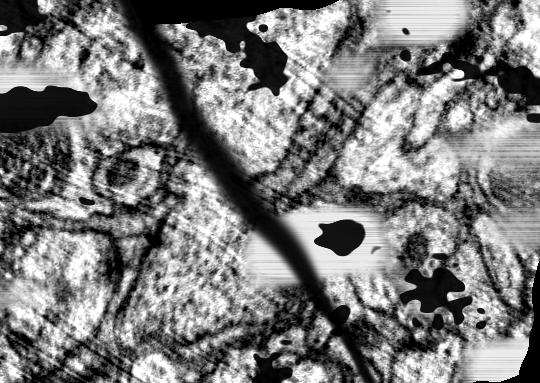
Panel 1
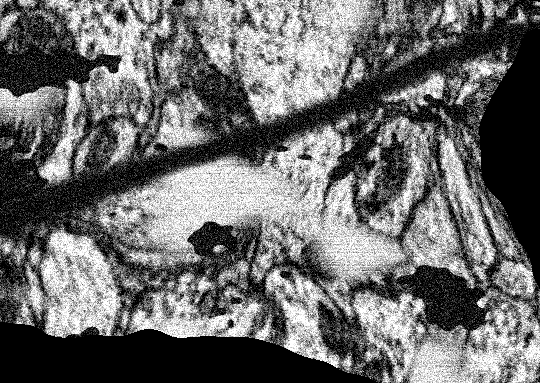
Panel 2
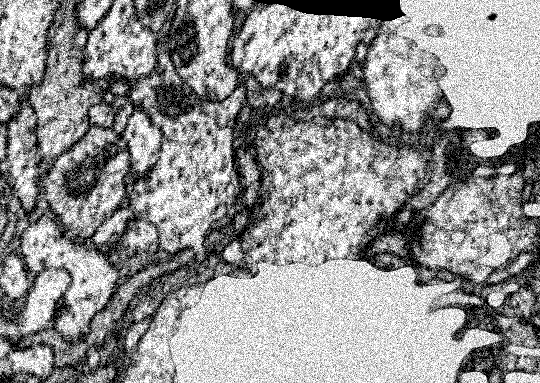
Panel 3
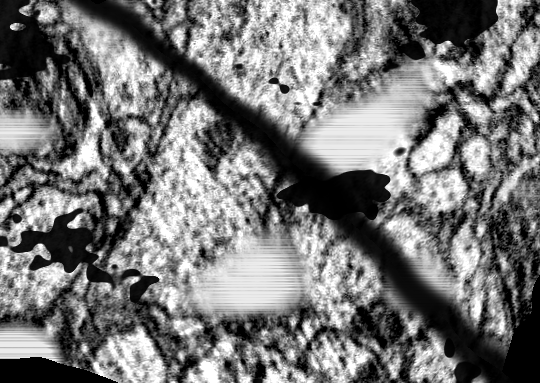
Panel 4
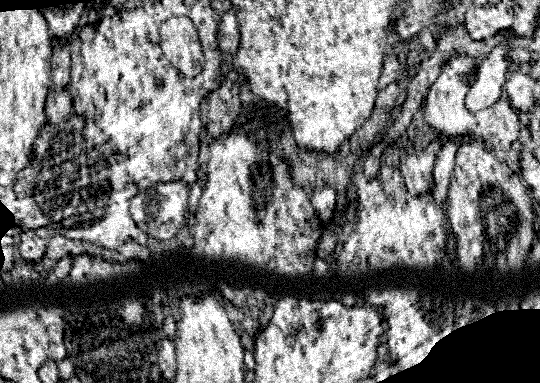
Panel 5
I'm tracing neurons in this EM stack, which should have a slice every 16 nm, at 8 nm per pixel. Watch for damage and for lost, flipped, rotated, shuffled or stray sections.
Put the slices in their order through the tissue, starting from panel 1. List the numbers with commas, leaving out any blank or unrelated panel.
1, 2, 3, 5, 4

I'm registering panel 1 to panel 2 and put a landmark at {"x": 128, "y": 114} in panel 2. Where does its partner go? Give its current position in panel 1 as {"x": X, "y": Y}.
{"x": 146, "y": 142}

